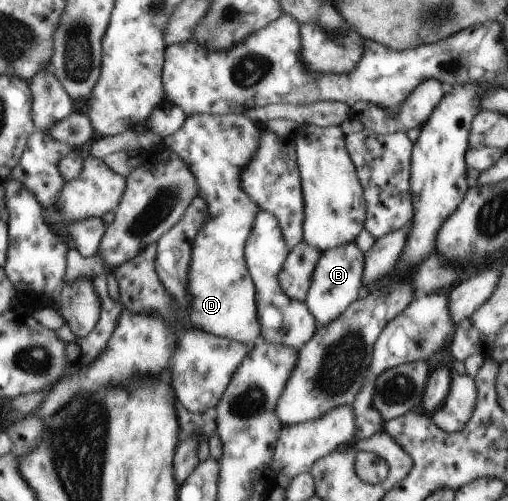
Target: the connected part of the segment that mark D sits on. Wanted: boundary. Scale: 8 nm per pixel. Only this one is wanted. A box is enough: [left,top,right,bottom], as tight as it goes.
[164,112,261,343]

